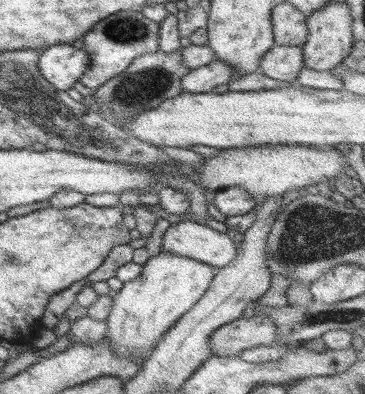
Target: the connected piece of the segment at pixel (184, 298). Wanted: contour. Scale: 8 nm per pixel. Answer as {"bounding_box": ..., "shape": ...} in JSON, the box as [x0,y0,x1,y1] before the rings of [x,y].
{"bounding_box":[105,252,215,358],"shape":[[[159,252],[154,257],[143,264],[141,273],[136,278],[123,282],[118,292],[112,292],[112,304],[105,318],[105,340],[109,342],[109,347],[117,356],[124,358],[146,358],[154,350],[156,340],[159,340],[185,312],[188,312],[204,291],[208,288],[215,270],[202,262],[196,262],[191,258],[172,256]]]}

